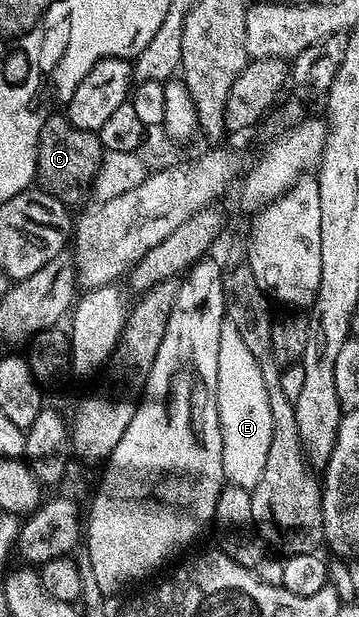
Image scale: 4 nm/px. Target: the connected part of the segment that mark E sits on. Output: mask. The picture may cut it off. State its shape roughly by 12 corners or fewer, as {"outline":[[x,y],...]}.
{"outline":[[221,324],[217,408],[223,477],[252,491],[273,415],[260,365]]}

